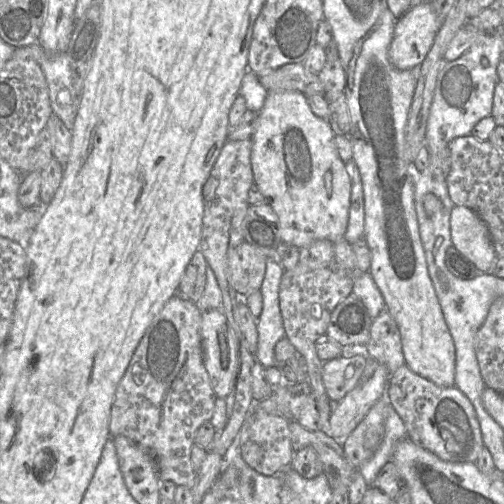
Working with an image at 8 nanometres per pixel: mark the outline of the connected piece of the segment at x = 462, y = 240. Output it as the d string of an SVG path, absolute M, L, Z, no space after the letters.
M455 205L451 211L450 231L453 246L480 271L494 275L498 258L484 221L470 208Z

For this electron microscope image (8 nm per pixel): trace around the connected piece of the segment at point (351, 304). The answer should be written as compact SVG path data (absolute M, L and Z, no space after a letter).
M351 293L331 313L326 335L342 346L365 346L373 321L364 303Z

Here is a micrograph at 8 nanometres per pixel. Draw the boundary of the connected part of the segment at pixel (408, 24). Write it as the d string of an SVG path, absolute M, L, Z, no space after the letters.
M432 1L411 7L396 21L388 50L390 62L400 70L419 66L433 45L442 21Z

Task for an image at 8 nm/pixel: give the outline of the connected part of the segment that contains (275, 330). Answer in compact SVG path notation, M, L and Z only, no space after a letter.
M267 259L265 276L260 287L263 308L256 319L258 346L255 353L255 360L265 368L289 367L286 362L276 362L275 359L275 345L286 337L279 308L279 287L284 271L278 261Z

